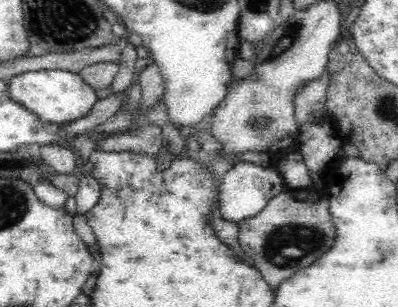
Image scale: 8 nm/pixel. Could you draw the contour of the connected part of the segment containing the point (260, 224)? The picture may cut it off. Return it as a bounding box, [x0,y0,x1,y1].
[238,189,335,290]

